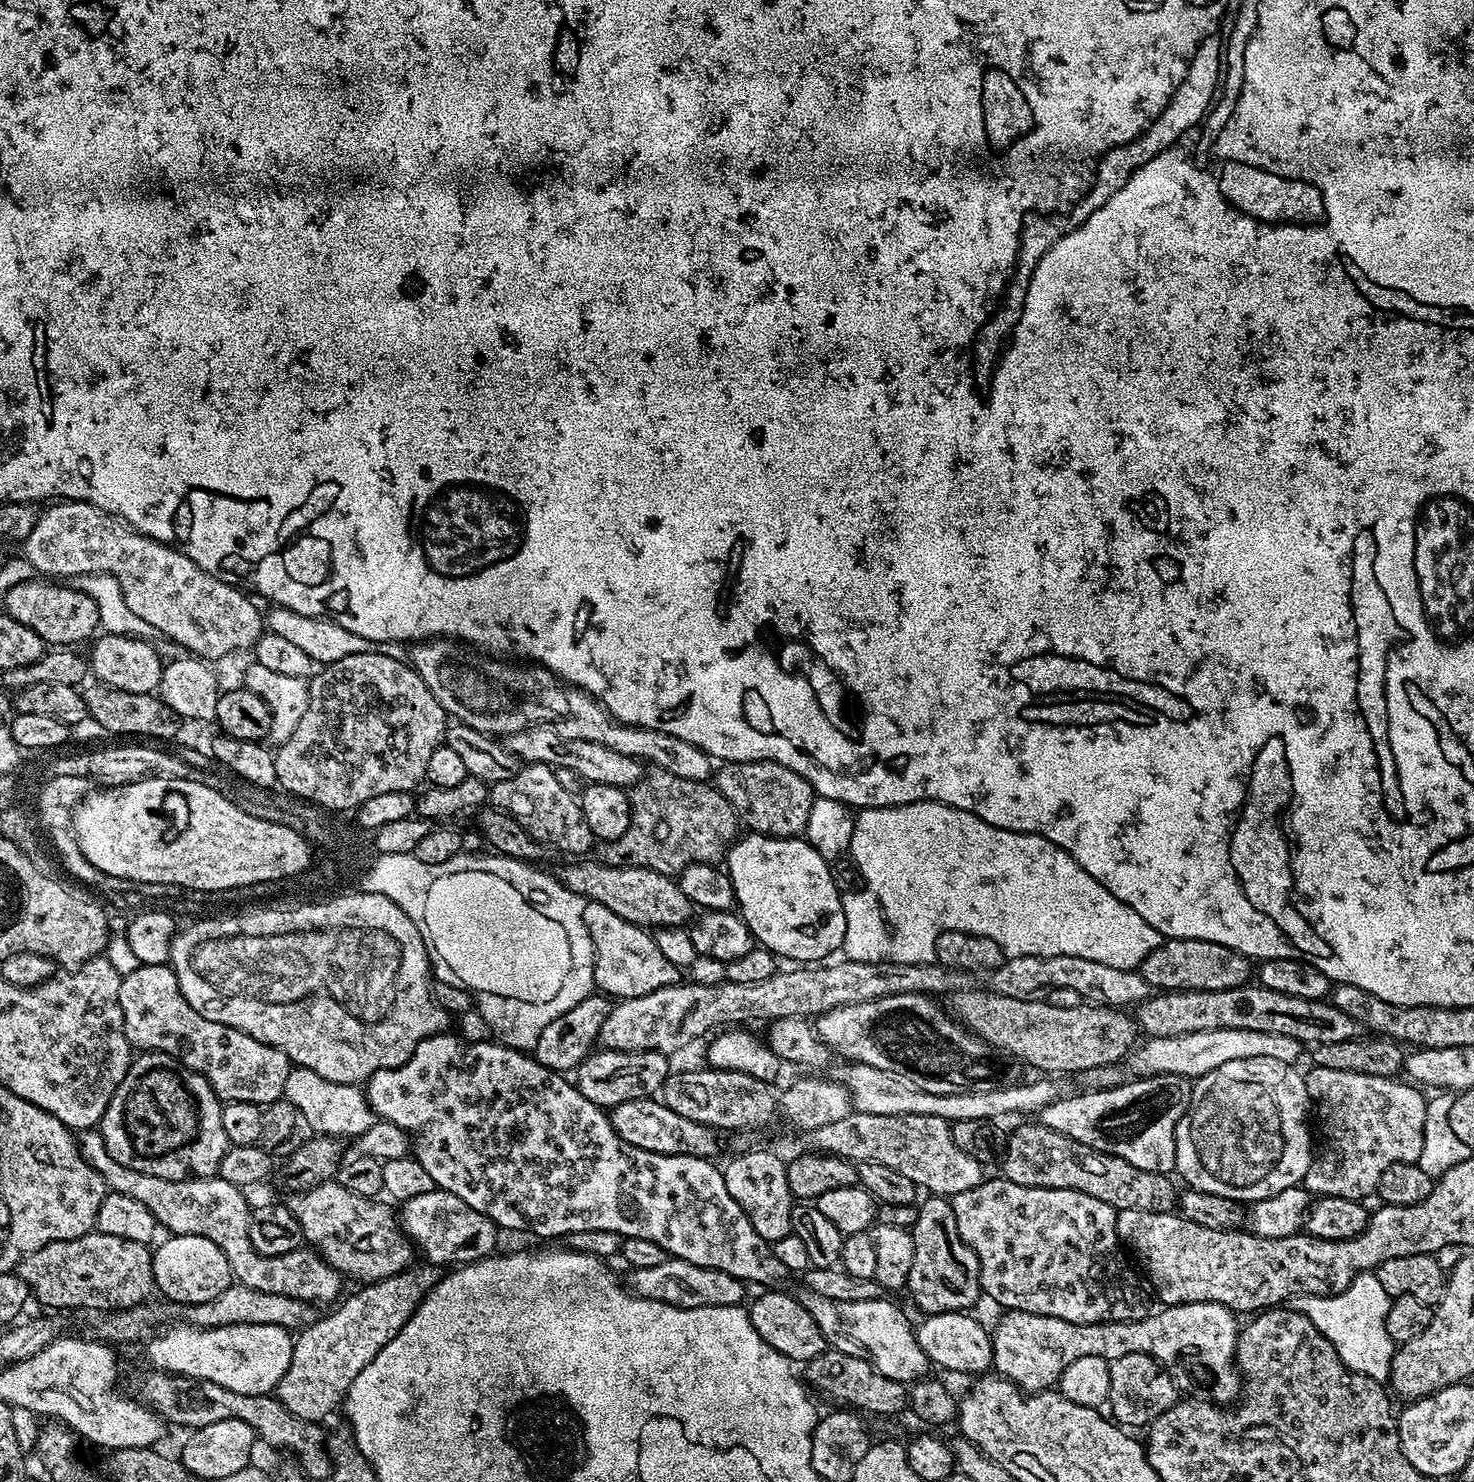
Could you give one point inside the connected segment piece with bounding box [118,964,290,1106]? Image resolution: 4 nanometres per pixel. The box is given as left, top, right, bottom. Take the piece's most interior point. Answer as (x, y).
(157, 1018)

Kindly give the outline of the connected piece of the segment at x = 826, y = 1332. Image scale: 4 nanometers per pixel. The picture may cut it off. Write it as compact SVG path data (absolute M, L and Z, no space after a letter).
M801 1287L801 1292L795 1293L798 1302L810 1310L810 1318L818 1322L818 1330L828 1339L829 1345L837 1352L863 1356L866 1360L871 1360L872 1365L886 1378L894 1378L901 1382L915 1382L925 1379L929 1375L930 1361L922 1346L918 1346L918 1338L913 1321L908 1321L908 1316L896 1304L891 1304L888 1298L879 1300L867 1300L866 1302L834 1302L834 1298L822 1298L822 1294L814 1294L808 1287Z

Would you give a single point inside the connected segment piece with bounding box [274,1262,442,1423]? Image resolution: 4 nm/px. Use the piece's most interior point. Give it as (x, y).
(327, 1355)

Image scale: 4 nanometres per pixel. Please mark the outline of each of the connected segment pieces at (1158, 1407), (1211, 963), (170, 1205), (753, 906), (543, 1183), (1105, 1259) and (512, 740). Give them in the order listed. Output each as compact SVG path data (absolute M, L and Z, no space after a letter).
M1126 1354L1126 1358L1111 1361L1107 1403L1107 1407L1112 1408L1111 1419L1129 1429L1143 1429L1152 1424L1158 1414L1166 1414L1166 1410L1170 1410L1170 1406L1174 1406L1178 1399L1176 1380L1171 1374L1173 1375L1165 1365L1150 1354Z
M1161 939L1158 950L1150 950L1140 964L1142 978L1154 990L1166 992L1209 992L1210 990L1234 990L1245 987L1253 979L1254 964L1249 957L1230 946L1205 940Z
M99 1130L85 1131L83 1136L80 1144L82 1158L86 1158L90 1166L94 1166L94 1170L103 1178L108 1192L126 1194L126 1198L142 1202L142 1206L146 1206L150 1214L154 1214L157 1225L161 1229L169 1228L167 1231L171 1235L210 1238L210 1242L214 1242L214 1246L218 1246L218 1250L226 1254L235 1283L250 1286L250 1290L266 1290L266 1294L286 1294L286 1298L298 1298L317 1305L331 1305L341 1295L340 1272L329 1266L311 1248L301 1246L290 1254L277 1256L263 1256L258 1254L258 1250L254 1250L248 1233L250 1203L244 1197L247 1196L245 1189L226 1182L218 1174L187 1180L154 1178L154 1174L142 1174L138 1170L130 1170L130 1166L122 1166L122 1162L114 1162Z
M744 835L728 849L726 871L734 886L738 914L752 931L755 943L767 948L777 958L785 956L788 960L796 960L792 962L824 962L835 957L832 955L844 947L846 914L844 896L838 886L834 886L829 861L824 860L804 838Z
M445 1030L439 1032L437 1036L431 1036L425 1040L420 1040L418 1046L414 1050L414 1054L410 1054L410 1058L402 1066L391 1068L390 1070L378 1070L366 1082L366 1095L368 1104L376 1112L377 1117L381 1120L389 1120L398 1126L402 1126L402 1130L409 1134L414 1134L414 1155L418 1162L422 1162L422 1166L430 1173L430 1178L434 1178L436 1188L442 1192L449 1192L458 1198L462 1198L462 1202L466 1202L466 1206L470 1206L474 1210L478 1210L478 1214L486 1214L486 1218L490 1218L496 1224L497 1229L504 1230L509 1228L512 1232L533 1232L536 1236L560 1236L567 1237L569 1232L581 1232L582 1230L610 1230L616 1232L622 1238L633 1236L634 1238L650 1238L650 1242L658 1242L658 1246L662 1246L662 1250L666 1250L669 1257L677 1260L685 1260L686 1262L694 1262L694 1266L706 1266L714 1270L722 1270L726 1274L730 1274L734 1278L752 1284L764 1284L760 1286L776 1286L779 1280L789 1279L790 1273L786 1270L786 1266L782 1266L782 1262L778 1262L778 1258L774 1258L774 1250L771 1243L762 1238L762 1234L758 1234L758 1230L754 1230L754 1226L750 1226L750 1218L746 1218L746 1214L742 1210L742 1206L738 1206L738 1202L734 1202L734 1198L730 1198L730 1190L726 1190L726 1182L724 1181L724 1173L719 1167L715 1168L715 1163L712 1160L703 1160L702 1158L694 1158L693 1156L683 1156L682 1154L674 1154L667 1156L666 1154L654 1154L650 1150L642 1150L638 1146L630 1146L630 1142L626 1142L614 1130L614 1126L608 1120L608 1112L600 1108L594 1102L590 1102L590 1098L586 1098L576 1088L575 1083L571 1079L565 1078L561 1073L552 1072L546 1066L542 1066L536 1061L535 1055L525 1054L519 1048L509 1048L506 1044L493 1042L488 1040L476 1040L473 1044L464 1044L464 1040L460 1036L451 1036L451 1031Z
M985 1178L981 1184L974 1186L970 1190L962 1190L962 1194L954 1194L951 1196L952 1209L954 1210L954 1218L958 1222L958 1234L962 1234L962 1242L966 1242L966 1246L970 1246L970 1250L974 1250L974 1254L978 1258L978 1266L980 1267L980 1291L985 1297L989 1296L996 1304L1001 1304L1001 1309L1011 1310L1013 1312L1029 1312L1030 1314L1042 1314L1050 1318L1062 1318L1066 1322L1074 1322L1075 1324L1113 1324L1114 1322L1126 1322L1127 1320L1141 1320L1150 1315L1150 1307L1148 1308L1148 1296L1150 1300L1150 1292L1146 1287L1145 1281L1136 1277L1136 1272L1132 1269L1130 1261L1124 1257L1122 1241L1118 1233L1116 1233L1116 1214L1117 1209L1111 1208L1106 1202L1098 1202L1098 1198L1090 1198L1090 1194L1082 1194L1078 1190L1066 1190L1065 1188L1031 1188L1030 1186L1018 1186L1018 1182L1010 1182L1003 1178Z
M547 726L527 728L513 733L512 736L507 737L506 747L516 755L517 760L524 764L547 764L550 768L574 770L582 774L582 778L588 784L605 784L628 790L644 776L643 765L634 758L618 754L618 750L610 750L610 746L602 746L598 742L562 738L562 734Z

